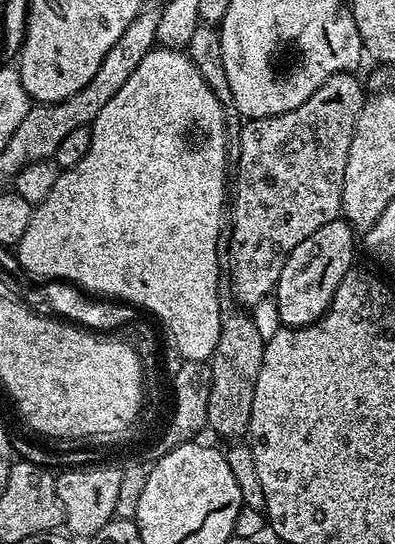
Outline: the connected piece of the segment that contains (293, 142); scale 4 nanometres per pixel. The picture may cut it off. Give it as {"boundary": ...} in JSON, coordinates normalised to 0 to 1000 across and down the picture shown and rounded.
{"boundary":[[[891,131],[838,136],[838,143],[828,143],[828,151],[818,151],[818,158],[808,158],[808,165],[797,165],[797,173],[787,173],[787,180],[777,180],[777,188],[767,188],[767,195],[747,195],[747,202],[727,202],[727,210],[646,217],[643,221],[623,219],[613,226],[605,283],[595,289],[595,301],[600,301],[600,347],[592,353],[587,347],[585,353],[590,421],[582,426],[577,421],[575,426],[575,441],[580,434],[582,478],[582,485],[575,485],[575,511],[590,522],[590,550],[600,553],[603,561],[638,563],[673,550],[699,531],[706,518],[706,504],[716,504],[716,489],[727,482],[737,460],[747,460],[747,452],[757,452],[757,445],[767,445],[767,438],[797,430],[797,423],[808,423],[808,415],[828,415],[828,408],[838,408],[863,397],[863,366],[868,364],[868,335],[873,333],[873,314],[878,313],[878,283],[889,276],[904,219],[929,182],[929,167],[924,169],[922,158],[894,138]]]}

